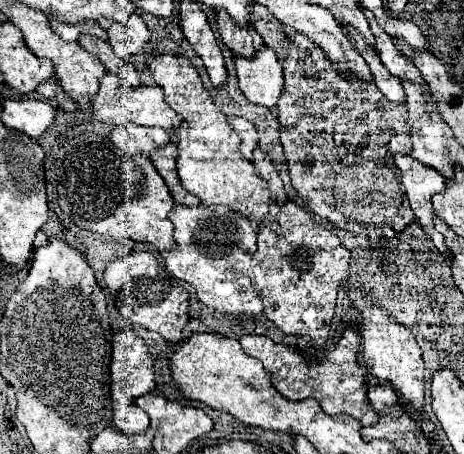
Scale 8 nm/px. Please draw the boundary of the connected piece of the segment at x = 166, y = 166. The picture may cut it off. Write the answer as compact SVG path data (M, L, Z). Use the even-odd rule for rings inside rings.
M169 142L167 146L161 146L159 150L153 150L149 154L149 160L153 162L153 166L157 168L157 172L161 174L161 178L165 180L175 204L185 204L185 206L197 206L199 198L187 190L183 190L179 176L177 176L177 144Z

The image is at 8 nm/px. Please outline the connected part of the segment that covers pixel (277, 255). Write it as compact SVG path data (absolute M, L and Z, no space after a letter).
M269 192L269 196L269 220L273 220L273 224L277 224L277 226L273 226L273 228L277 228L277 232L273 232L263 222L259 222L259 224L253 222L253 226L257 228L257 252L253 254L253 262L251 262L251 268L249 268L251 286L257 294L257 298L263 300L263 314L281 332L309 336L317 346L321 346L331 332L331 318L334 317L337 300L341 296L343 298L353 296L353 290L347 290L347 294L341 292L343 278L349 274L351 252L341 244L341 240L331 230L317 224L313 220L313 216L303 206L297 206L291 200L287 200L285 204L279 206L271 198L271 192Z

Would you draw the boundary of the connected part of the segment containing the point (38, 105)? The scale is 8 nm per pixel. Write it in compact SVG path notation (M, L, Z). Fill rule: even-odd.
M5 100L1 122L7 128L15 128L31 138L39 138L53 122L53 108L41 100Z

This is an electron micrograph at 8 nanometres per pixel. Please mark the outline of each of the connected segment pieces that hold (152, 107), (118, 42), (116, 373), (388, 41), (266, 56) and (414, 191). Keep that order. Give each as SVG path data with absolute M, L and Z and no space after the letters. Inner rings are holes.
M106 73L100 80L99 90L91 98L91 110L93 110L93 114L95 114L95 118L99 122L109 124L109 127L112 127L111 132L117 126L129 126L129 124L135 124L135 126L159 126L159 128L165 128L167 132L173 132L175 126L181 122L181 116L177 112L173 112L169 108L169 104L165 102L163 90L159 86L142 85L135 88L120 85L119 91L119 78L111 73Z
M137 12L129 16L127 24L119 24L113 20L113 30L105 32L109 36L109 44L113 46L115 54L125 60L141 52L149 42L149 30Z
M133 330L114 334L111 356L111 400L114 426L123 432L131 432L131 434L145 432L149 428L149 418L143 410L135 406L135 400L141 394L154 390L155 386L153 360L145 342Z
M365 12L365 16L367 16L367 22L369 22L371 32L373 32L373 36L375 36L375 52L379 54L381 62L385 64L385 68L387 68L393 76L397 76L397 78L401 78L401 80L409 80L409 82L419 82L419 84L425 86L425 90L429 90L427 84L425 84L425 80L421 78L421 72L415 68L415 64L413 64L407 56L403 56L403 54L395 48L393 38L387 36L387 34L383 32L383 28L379 28L379 24L377 24L375 18L373 18L373 14L371 14L371 12Z
M263 46L253 58L235 56L239 90L255 104L273 108L283 90L283 68L271 48Z
M395 154L395 166L401 172L405 196L411 202L417 222L421 224L425 234L435 242L437 250L447 254L445 238L433 228L433 206L431 206L431 196L445 188L445 178L431 166L425 166L419 160L405 154Z

